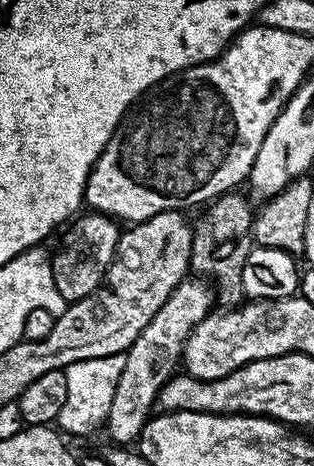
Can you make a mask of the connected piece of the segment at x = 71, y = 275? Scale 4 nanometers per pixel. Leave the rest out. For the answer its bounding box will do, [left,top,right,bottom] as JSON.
[50,210,119,304]

